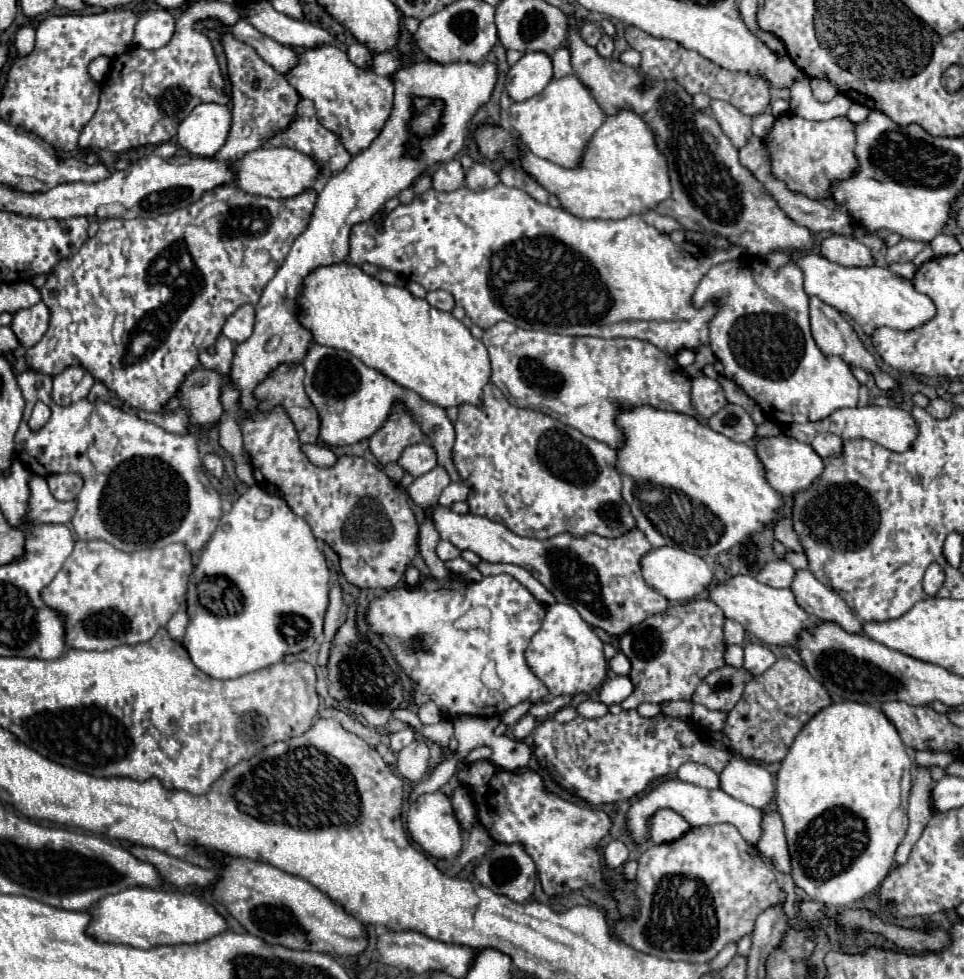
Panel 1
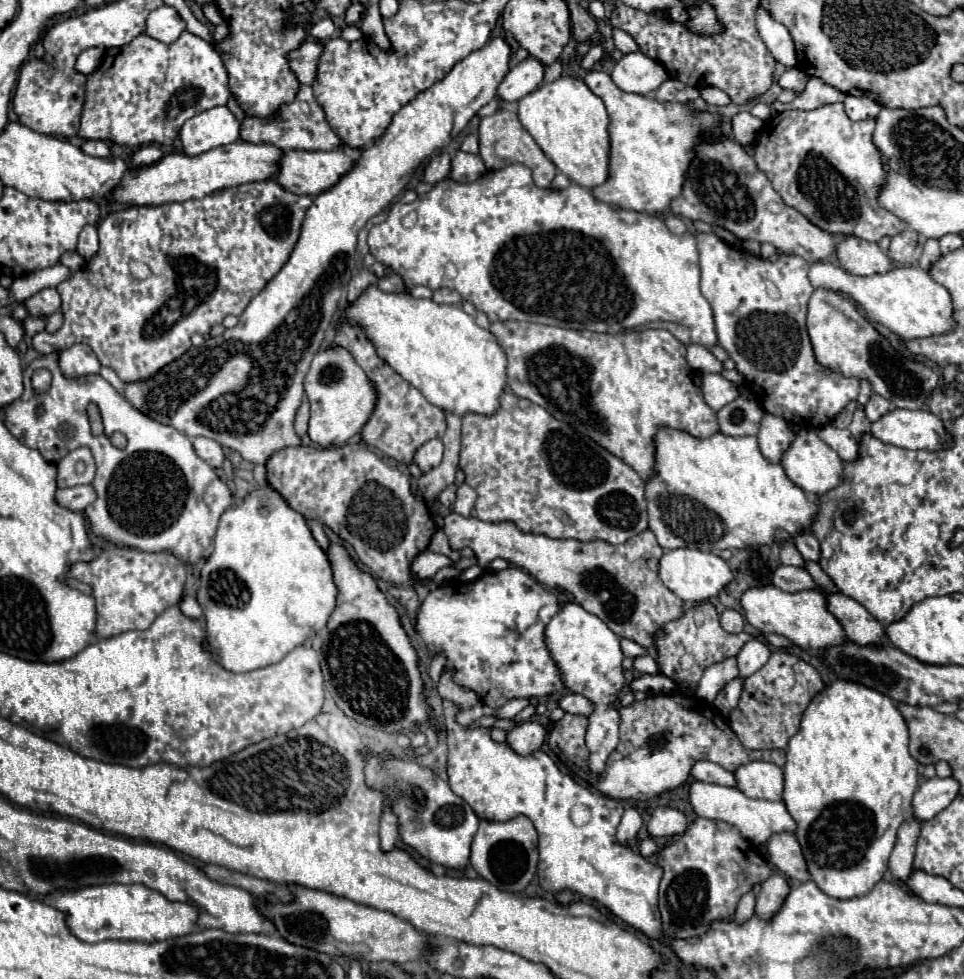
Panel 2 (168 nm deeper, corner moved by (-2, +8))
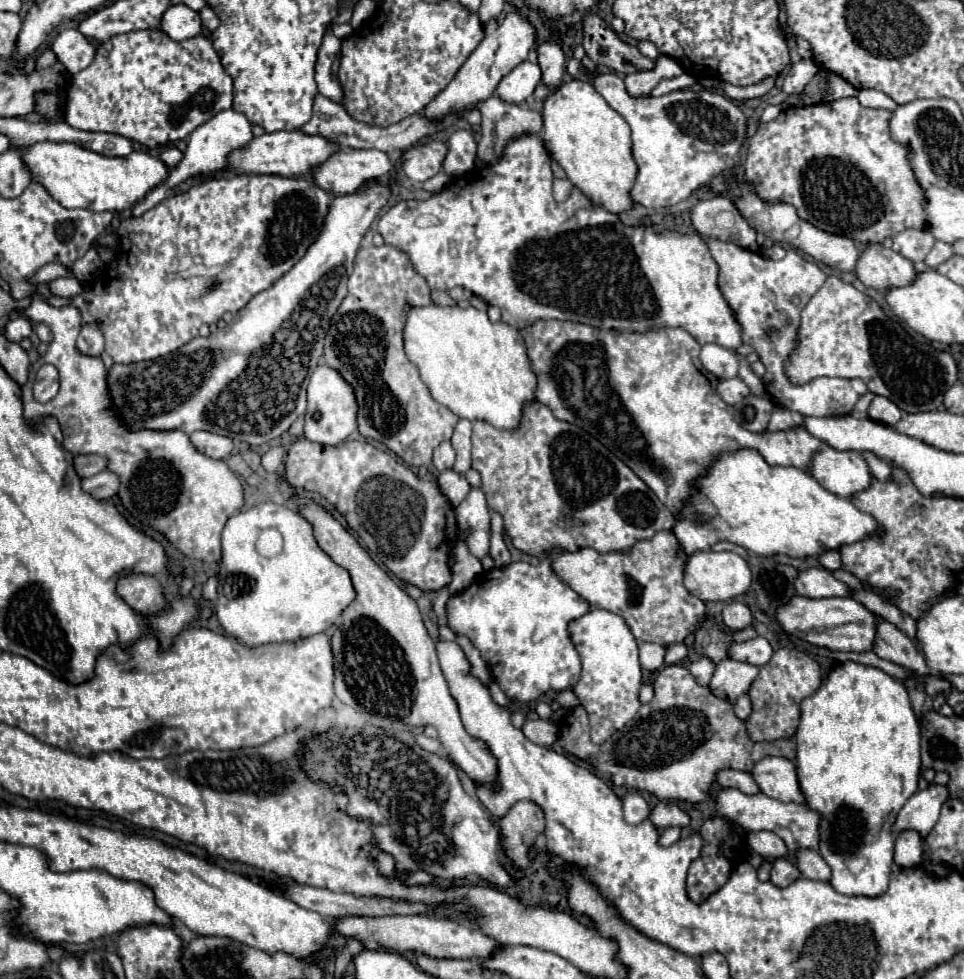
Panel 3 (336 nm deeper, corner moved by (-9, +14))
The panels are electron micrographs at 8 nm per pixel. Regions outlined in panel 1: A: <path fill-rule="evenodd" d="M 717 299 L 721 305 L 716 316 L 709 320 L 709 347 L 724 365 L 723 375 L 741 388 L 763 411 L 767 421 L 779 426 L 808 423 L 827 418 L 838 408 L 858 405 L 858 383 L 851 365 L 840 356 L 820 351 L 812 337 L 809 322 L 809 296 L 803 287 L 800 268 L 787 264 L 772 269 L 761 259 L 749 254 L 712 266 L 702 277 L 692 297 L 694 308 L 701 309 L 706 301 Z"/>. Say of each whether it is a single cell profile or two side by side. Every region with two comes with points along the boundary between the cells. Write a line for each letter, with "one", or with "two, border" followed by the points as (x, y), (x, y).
A: one

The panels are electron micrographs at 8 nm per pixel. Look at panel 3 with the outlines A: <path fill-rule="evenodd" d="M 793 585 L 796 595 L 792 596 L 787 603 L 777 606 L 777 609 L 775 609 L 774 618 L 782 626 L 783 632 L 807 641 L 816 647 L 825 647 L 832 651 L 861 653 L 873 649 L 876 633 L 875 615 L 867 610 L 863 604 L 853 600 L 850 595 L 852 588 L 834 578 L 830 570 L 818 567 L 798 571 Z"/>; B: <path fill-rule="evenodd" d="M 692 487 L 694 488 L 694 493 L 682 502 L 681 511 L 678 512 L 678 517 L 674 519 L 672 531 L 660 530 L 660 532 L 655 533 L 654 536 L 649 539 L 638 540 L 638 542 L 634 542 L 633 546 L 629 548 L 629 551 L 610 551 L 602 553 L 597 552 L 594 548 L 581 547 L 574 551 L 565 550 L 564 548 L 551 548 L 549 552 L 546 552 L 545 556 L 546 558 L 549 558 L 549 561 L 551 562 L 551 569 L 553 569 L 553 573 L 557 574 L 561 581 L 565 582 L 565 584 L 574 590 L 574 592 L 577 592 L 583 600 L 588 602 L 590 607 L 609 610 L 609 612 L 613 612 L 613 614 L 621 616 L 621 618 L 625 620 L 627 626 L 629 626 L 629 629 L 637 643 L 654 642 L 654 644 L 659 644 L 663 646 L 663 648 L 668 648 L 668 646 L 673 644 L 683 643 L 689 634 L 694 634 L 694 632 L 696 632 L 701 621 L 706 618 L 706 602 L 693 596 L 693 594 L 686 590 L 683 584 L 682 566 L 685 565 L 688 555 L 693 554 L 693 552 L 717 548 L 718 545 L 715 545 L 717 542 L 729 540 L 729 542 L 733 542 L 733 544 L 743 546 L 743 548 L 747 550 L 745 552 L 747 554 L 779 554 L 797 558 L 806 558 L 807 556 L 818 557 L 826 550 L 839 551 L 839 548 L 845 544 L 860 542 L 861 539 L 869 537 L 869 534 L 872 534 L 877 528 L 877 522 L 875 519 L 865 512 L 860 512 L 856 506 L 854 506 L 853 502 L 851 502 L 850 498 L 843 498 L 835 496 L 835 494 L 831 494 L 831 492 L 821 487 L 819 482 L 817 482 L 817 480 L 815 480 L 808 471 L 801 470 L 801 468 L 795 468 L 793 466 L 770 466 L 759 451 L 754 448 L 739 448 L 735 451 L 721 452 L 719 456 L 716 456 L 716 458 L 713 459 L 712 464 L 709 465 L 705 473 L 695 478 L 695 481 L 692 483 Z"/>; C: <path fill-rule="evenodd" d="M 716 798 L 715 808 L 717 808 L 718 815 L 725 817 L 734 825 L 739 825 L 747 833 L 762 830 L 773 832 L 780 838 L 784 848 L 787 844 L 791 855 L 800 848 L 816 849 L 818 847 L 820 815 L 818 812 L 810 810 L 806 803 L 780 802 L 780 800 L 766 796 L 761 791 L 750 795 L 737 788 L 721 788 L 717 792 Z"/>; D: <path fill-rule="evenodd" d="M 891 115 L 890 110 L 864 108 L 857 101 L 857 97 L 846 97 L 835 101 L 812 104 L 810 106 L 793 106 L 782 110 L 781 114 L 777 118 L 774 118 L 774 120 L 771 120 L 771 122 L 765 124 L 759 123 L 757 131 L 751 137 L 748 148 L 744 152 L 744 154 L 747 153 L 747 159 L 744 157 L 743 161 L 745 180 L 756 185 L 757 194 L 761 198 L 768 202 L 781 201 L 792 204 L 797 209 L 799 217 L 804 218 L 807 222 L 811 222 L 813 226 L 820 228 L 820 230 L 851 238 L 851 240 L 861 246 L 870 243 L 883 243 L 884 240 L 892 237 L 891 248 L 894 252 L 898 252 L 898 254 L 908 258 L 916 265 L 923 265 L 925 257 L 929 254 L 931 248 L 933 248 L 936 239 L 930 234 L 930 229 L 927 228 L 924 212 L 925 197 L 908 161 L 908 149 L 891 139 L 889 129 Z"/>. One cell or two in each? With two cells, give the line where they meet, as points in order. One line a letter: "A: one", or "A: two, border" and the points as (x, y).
A: two, border (796, 595), (805, 595), (807, 597), (850, 595)
B: two, border (672, 531), (680, 547), (688, 554)
C: one
D: two, border (926, 228), (909, 227), (902, 229), (892, 237)

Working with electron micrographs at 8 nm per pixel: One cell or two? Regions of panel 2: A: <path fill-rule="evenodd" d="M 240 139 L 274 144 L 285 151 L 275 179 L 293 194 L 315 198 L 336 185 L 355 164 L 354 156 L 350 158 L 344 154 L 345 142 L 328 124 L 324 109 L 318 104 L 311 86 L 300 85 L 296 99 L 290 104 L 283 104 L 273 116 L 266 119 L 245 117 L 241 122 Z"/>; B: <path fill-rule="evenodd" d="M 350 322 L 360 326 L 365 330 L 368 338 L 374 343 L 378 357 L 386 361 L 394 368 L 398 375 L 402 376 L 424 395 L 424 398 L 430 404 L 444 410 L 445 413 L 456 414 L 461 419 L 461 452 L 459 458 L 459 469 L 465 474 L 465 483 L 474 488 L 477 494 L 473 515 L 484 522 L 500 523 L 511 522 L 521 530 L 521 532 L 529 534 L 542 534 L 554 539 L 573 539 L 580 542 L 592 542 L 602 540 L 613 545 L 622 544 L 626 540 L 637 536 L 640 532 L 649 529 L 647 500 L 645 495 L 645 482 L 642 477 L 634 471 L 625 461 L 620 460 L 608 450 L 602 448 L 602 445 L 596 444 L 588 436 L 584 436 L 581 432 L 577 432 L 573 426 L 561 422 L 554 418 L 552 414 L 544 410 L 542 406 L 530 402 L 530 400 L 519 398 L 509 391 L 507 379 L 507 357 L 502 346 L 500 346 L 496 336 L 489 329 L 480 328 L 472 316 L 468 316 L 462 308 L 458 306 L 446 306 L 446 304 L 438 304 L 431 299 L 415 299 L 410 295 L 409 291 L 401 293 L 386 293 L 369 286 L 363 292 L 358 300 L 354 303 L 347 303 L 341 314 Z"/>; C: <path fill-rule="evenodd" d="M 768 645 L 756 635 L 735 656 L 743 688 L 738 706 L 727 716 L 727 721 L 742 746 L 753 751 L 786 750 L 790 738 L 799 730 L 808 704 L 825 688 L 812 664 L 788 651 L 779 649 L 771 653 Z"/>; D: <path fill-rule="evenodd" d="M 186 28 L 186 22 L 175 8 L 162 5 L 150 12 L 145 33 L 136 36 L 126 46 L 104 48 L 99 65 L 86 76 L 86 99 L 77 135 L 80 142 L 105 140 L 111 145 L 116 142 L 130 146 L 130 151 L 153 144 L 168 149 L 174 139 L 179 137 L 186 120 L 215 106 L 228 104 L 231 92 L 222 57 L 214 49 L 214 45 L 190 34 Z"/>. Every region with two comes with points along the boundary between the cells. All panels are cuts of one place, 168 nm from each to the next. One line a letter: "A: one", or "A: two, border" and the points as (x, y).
A: two, border (343, 148), (339, 147), (330, 150), (289, 149), (285, 152)
B: two, border (508, 391), (500, 396), (499, 407), (493, 414), (469, 412), (460, 418)
C: two, border (771, 653), (757, 670), (743, 680)
D: two, border (185, 31), (170, 43), (163, 43), (145, 33)

